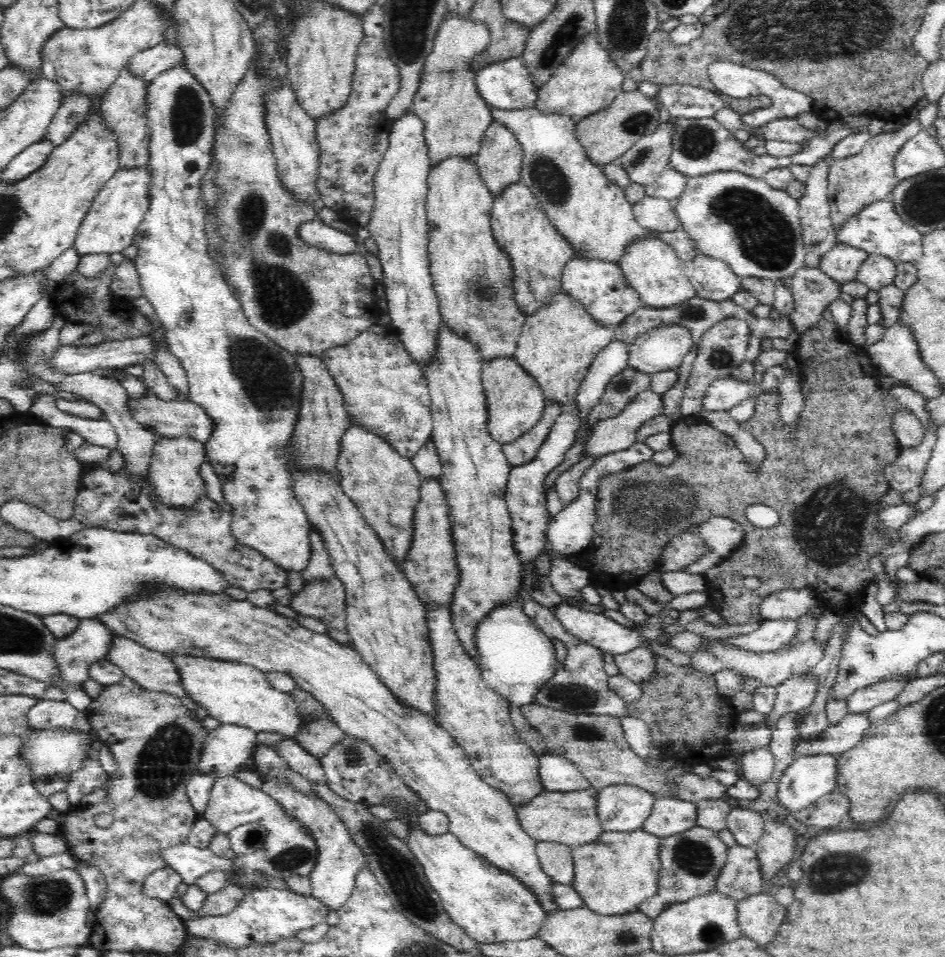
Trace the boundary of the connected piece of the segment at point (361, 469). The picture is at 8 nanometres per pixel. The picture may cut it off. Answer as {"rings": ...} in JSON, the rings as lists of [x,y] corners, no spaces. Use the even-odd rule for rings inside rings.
{"rings":[[[352,423],[342,438],[337,467],[341,474],[341,490],[355,503],[386,554],[401,569],[414,541],[414,512],[420,502],[423,482],[411,459],[400,456],[385,440]]]}

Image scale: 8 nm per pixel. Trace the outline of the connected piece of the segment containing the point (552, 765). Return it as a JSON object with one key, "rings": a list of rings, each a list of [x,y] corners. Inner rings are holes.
{"rings":[[[547,751],[539,758],[539,774],[545,790],[550,792],[577,791],[591,786],[571,760]]]}

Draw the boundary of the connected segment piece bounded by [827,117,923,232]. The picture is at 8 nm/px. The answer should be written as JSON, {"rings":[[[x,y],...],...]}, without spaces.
{"rings":[[[920,119],[902,120],[901,125],[896,131],[880,133],[873,136],[864,145],[864,148],[854,156],[833,160],[832,165],[828,166],[827,197],[830,207],[830,218],[832,225],[836,229],[856,211],[859,211],[864,205],[875,200],[889,198],[897,184],[893,176],[893,160],[896,153],[902,148],[905,142],[914,138],[920,130],[923,129]]]}

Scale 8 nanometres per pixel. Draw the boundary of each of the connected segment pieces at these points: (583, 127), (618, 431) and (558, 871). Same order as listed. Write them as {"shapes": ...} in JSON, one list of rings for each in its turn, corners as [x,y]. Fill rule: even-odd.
{"shapes":[[[[638,88],[633,91],[622,91],[608,108],[577,122],[575,137],[589,162],[603,168],[630,150],[640,138],[652,134],[659,126],[659,120],[659,109],[652,102],[652,98],[648,98]]],[[[650,389],[640,392],[618,416],[596,422],[591,426],[582,458],[592,455],[598,458],[630,448],[636,442],[639,426],[663,410],[662,395]]],[[[538,841],[536,852],[543,870],[556,883],[573,885],[575,868],[571,846],[556,841]]]]}

